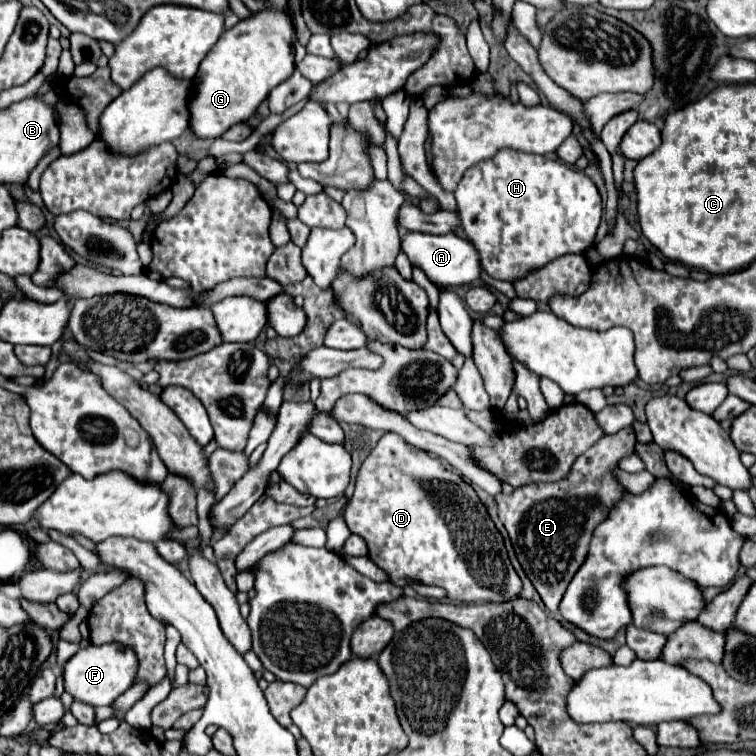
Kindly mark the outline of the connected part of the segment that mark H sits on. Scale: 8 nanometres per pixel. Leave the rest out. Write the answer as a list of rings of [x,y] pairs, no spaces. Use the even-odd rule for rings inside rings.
[[[500,150],[494,158],[482,160],[480,164],[464,172],[460,184],[454,190],[462,228],[480,252],[482,268],[488,276],[498,280],[514,282],[532,268],[540,268],[562,254],[582,254],[594,244],[594,236],[600,224],[602,206],[600,194],[594,182],[580,170],[572,170],[562,162],[548,160],[538,154],[524,154],[512,150]]]

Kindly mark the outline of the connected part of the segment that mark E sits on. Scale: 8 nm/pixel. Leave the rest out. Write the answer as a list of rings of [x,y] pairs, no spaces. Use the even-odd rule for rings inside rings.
[[[622,428],[616,434],[604,434],[592,448],[588,448],[588,452],[580,456],[580,460],[576,460],[576,464],[572,464],[572,472],[566,476],[570,486],[574,486],[572,490],[566,490],[562,482],[524,484],[514,488],[512,494],[500,492],[494,496],[498,504],[498,518],[508,530],[516,556],[552,614],[558,612],[558,604],[572,576],[586,558],[592,530],[620,500],[620,492],[624,488],[616,482],[612,472],[622,456],[634,452],[634,444],[636,436],[632,428]],[[576,478],[580,480],[578,488]]]

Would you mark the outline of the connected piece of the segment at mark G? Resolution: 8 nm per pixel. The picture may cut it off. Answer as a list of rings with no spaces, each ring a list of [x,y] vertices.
[[[264,10],[254,14],[248,20],[240,20],[234,28],[226,30],[220,40],[214,44],[214,48],[208,52],[208,56],[202,60],[198,72],[196,72],[196,86],[188,100],[188,112],[190,112],[190,130],[196,138],[218,138],[228,128],[232,128],[238,122],[246,122],[260,102],[270,94],[274,86],[284,82],[294,72],[294,28],[288,12],[276,12],[276,10]]]

